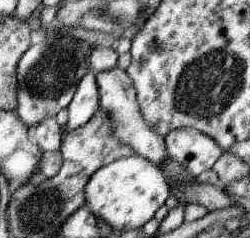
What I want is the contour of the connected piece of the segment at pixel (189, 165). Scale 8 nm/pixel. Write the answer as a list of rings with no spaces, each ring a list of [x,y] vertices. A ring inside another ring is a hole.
[[[174,129],[163,136],[168,158],[177,162],[194,179],[208,170],[222,154],[221,148],[206,135],[194,129]]]

